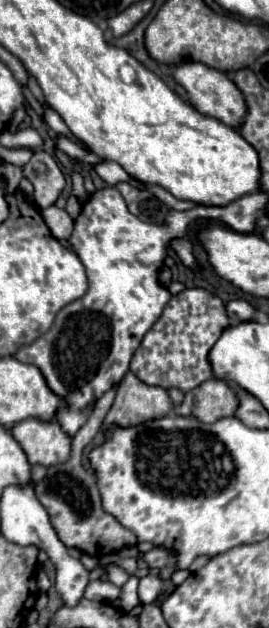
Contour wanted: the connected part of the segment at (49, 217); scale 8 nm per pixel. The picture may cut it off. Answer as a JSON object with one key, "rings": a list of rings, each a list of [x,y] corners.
{"rings":[[[50,205],[48,209],[42,209],[42,217],[44,217],[46,225],[50,227],[50,231],[56,239],[64,241],[72,235],[72,219],[64,209],[60,209],[56,205]]]}

